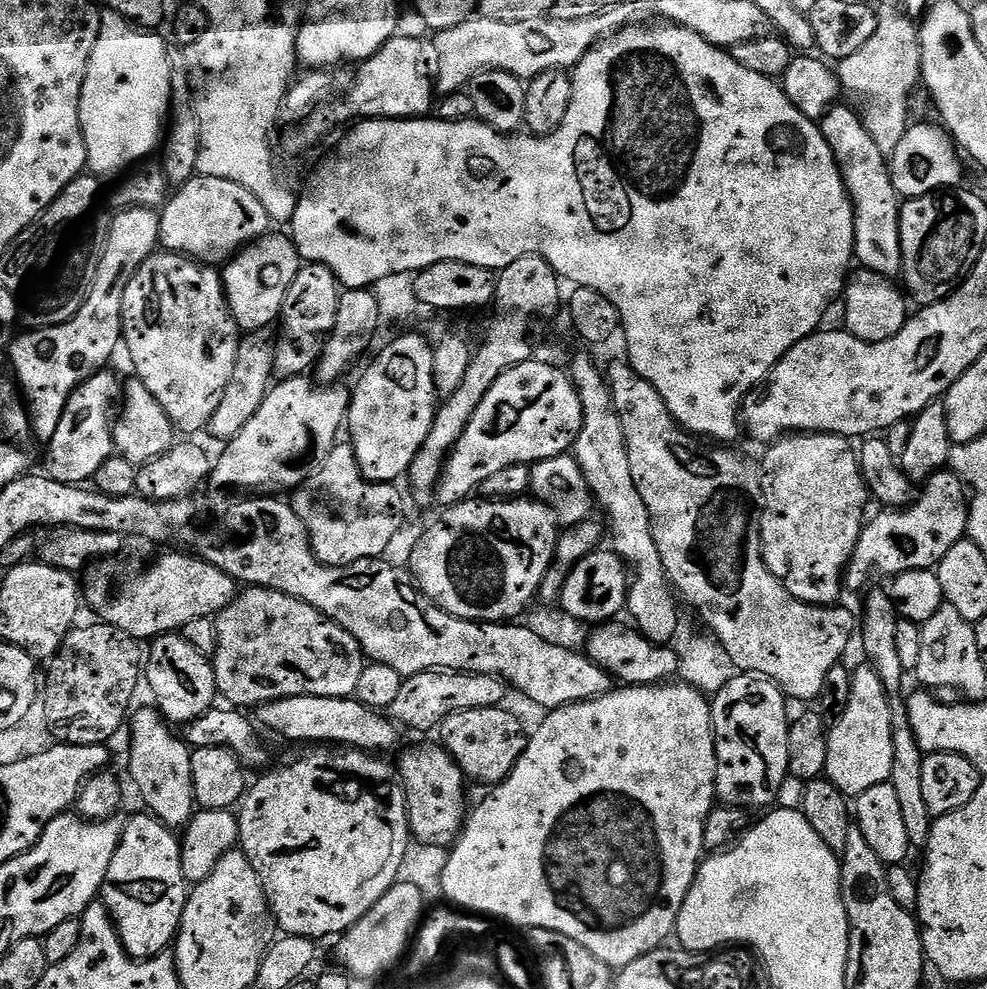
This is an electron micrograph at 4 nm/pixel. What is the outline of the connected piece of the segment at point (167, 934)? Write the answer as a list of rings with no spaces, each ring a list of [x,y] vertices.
[[[143,815],[125,823],[118,850],[114,850],[114,858],[110,858],[110,870],[106,870],[102,889],[102,903],[111,912],[122,946],[133,960],[149,960],[151,956],[158,956],[175,941],[190,895],[189,882],[182,874],[182,854],[177,833],[155,816]]]

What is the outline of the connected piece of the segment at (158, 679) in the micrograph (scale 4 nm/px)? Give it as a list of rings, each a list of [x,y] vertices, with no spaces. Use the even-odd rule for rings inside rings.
[[[169,634],[157,636],[151,641],[149,650],[146,652],[146,684],[152,691],[155,707],[161,716],[173,726],[187,726],[193,724],[202,714],[209,712],[217,703],[218,693],[216,690],[216,670],[211,659],[208,660],[188,640],[183,640],[183,635]]]

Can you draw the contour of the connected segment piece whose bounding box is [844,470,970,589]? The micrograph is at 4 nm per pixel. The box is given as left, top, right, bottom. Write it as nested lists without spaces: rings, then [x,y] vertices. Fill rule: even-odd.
[[[945,470],[943,472],[935,472],[930,479],[923,481],[921,490],[913,499],[912,503],[907,506],[896,506],[891,510],[880,510],[876,517],[869,519],[856,543],[856,549],[852,555],[852,561],[844,573],[844,584],[852,588],[869,587],[868,579],[871,576],[885,576],[891,578],[893,576],[901,576],[903,572],[910,570],[929,570],[935,569],[940,559],[948,553],[950,546],[954,546],[954,542],[965,539],[968,531],[968,510],[970,507],[970,496],[966,491],[966,485],[955,472]]]

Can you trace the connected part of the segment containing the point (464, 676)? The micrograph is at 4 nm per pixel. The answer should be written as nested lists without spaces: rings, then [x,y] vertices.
[[[437,670],[407,677],[398,690],[398,698],[386,709],[387,715],[401,729],[413,728],[416,732],[439,729],[440,723],[450,714],[475,708],[495,708],[505,703],[509,685],[499,676],[476,676],[473,672],[446,672]]]

